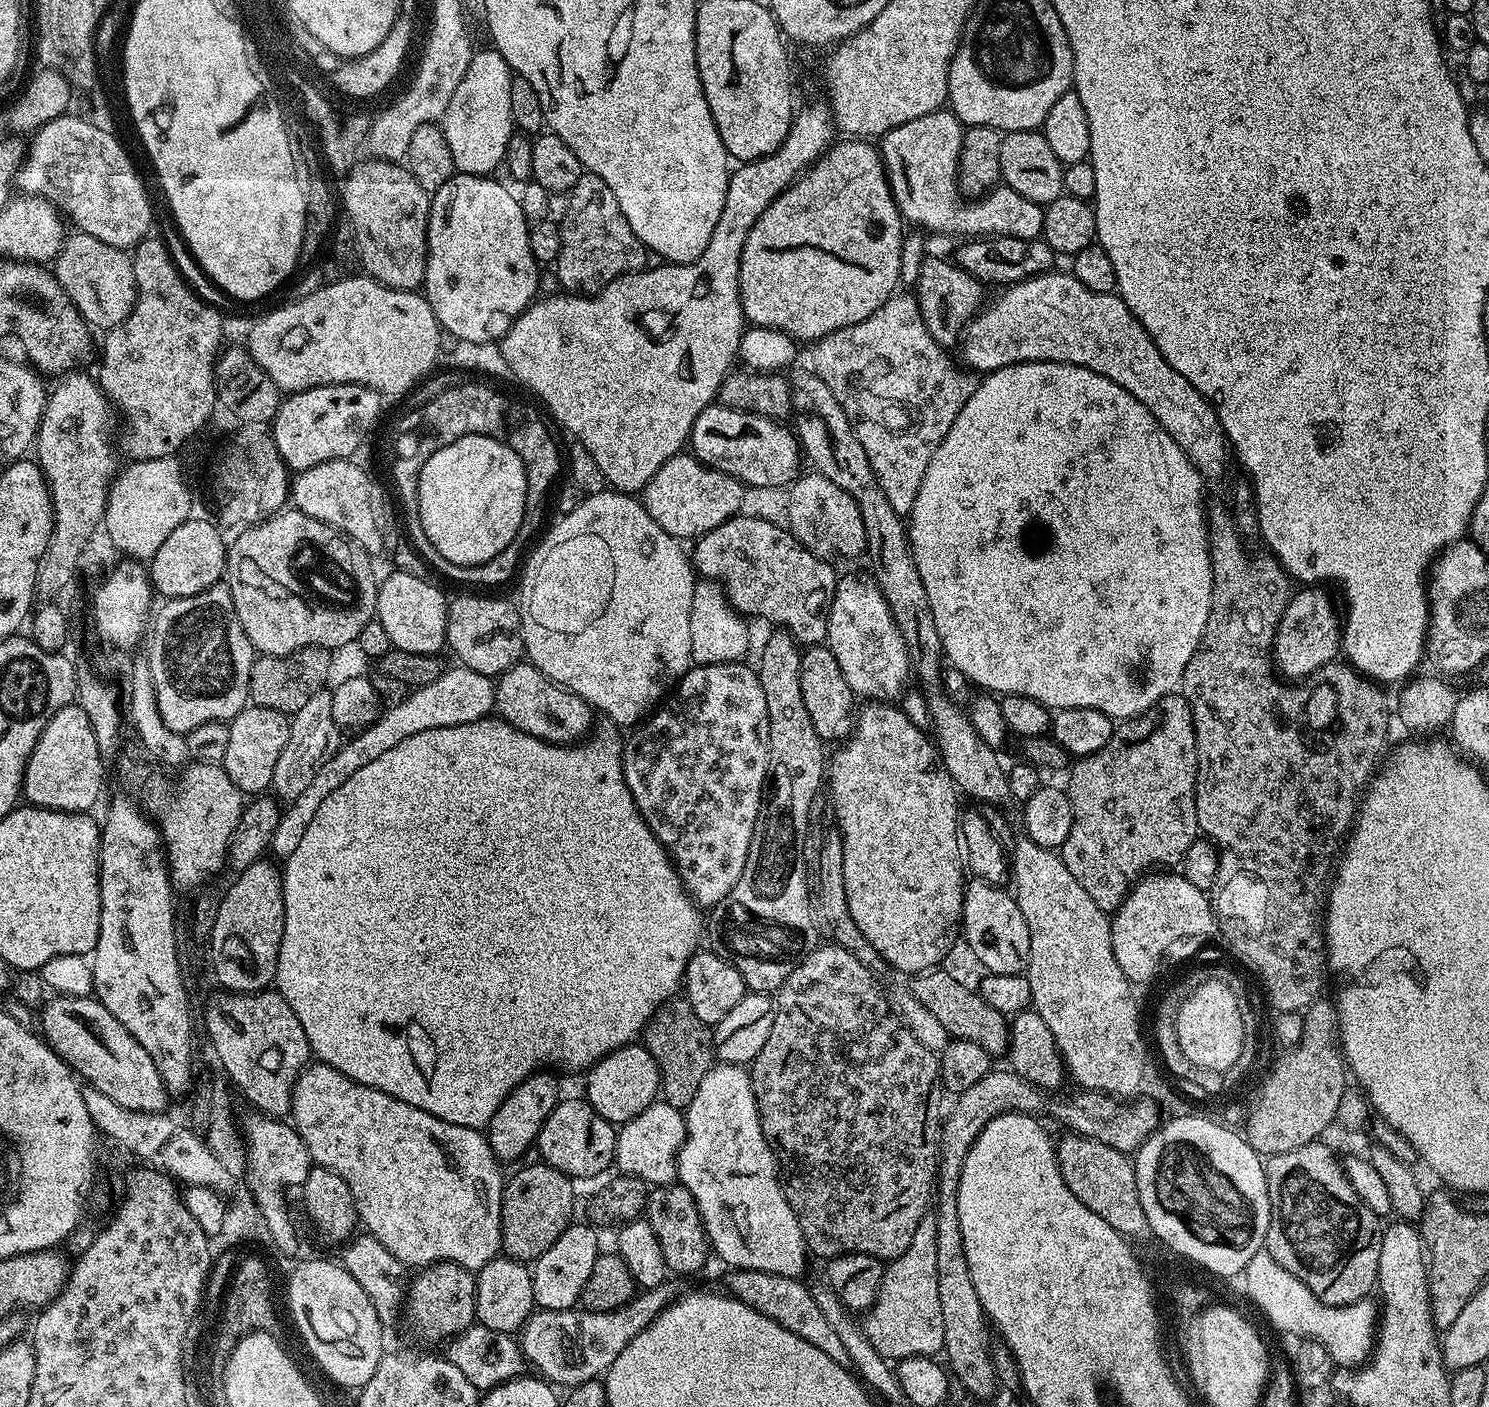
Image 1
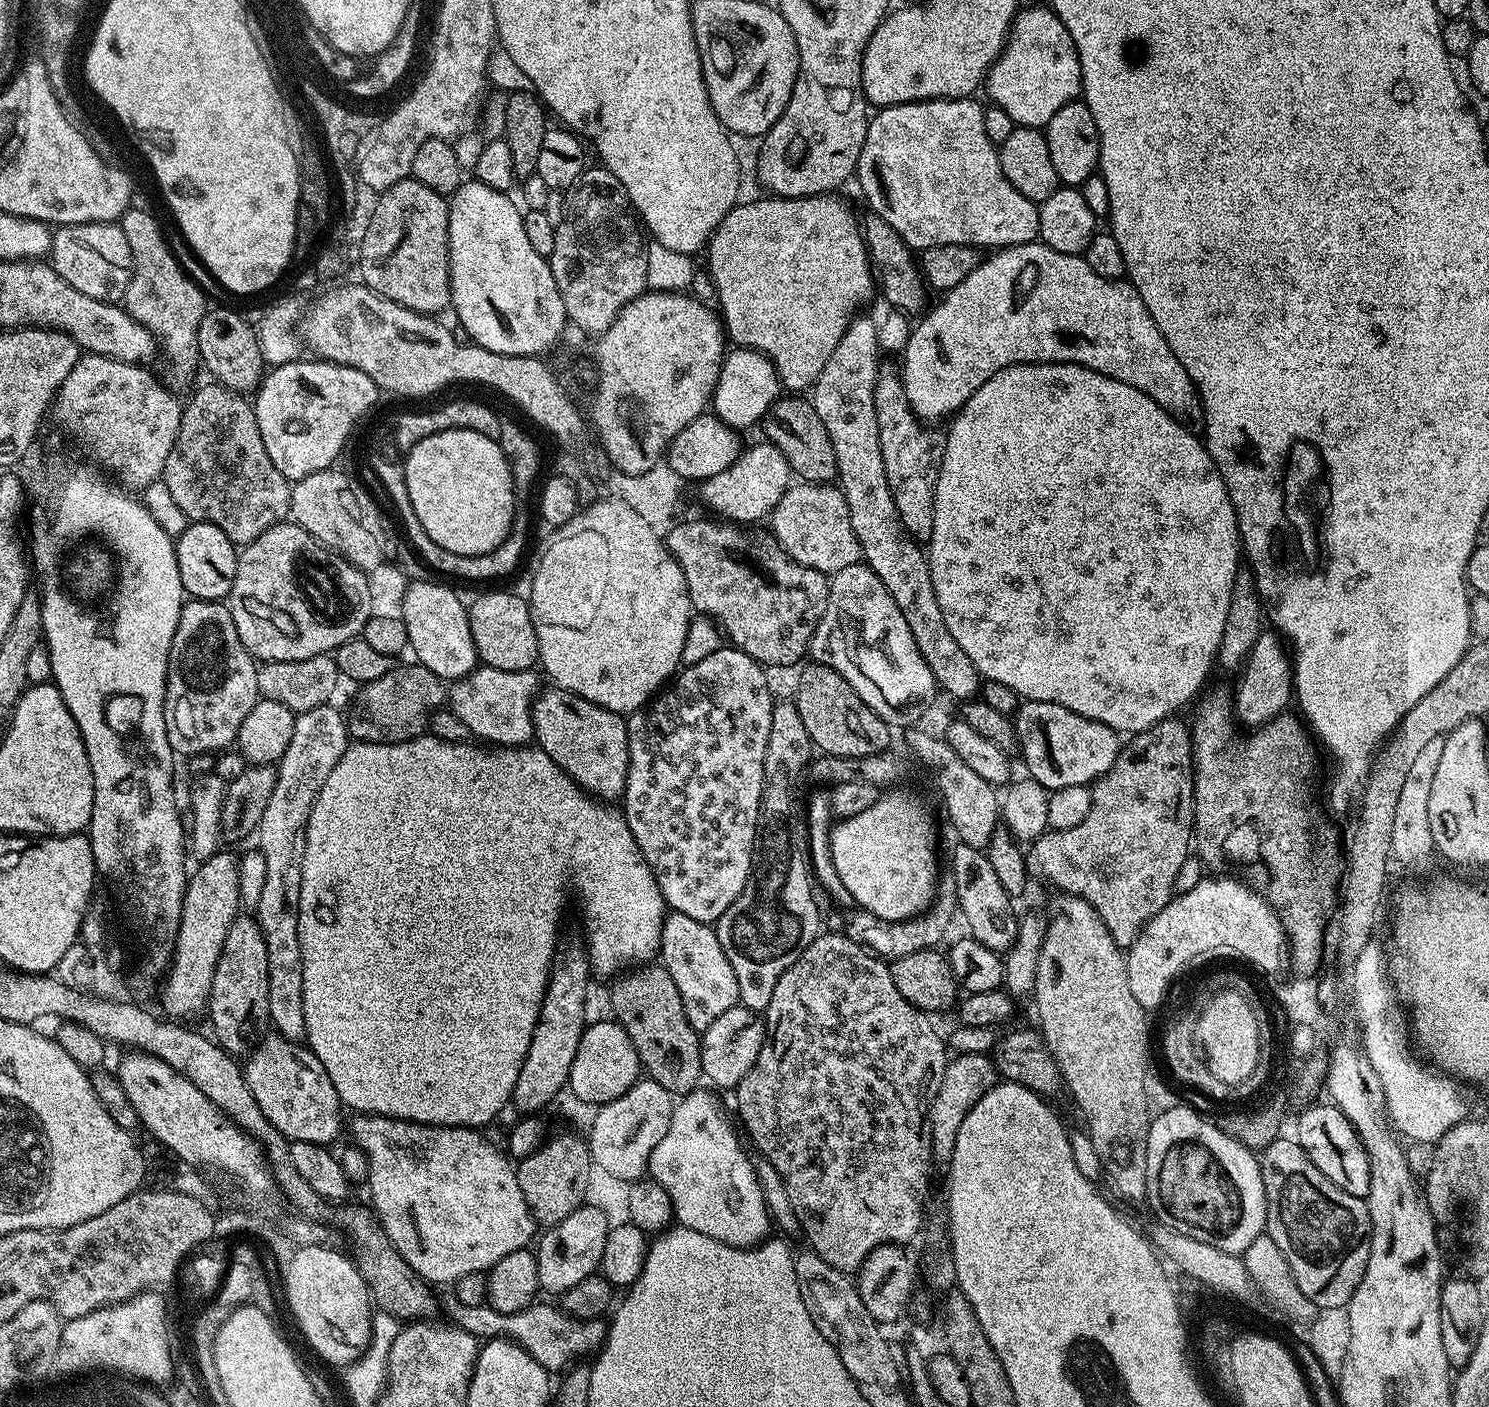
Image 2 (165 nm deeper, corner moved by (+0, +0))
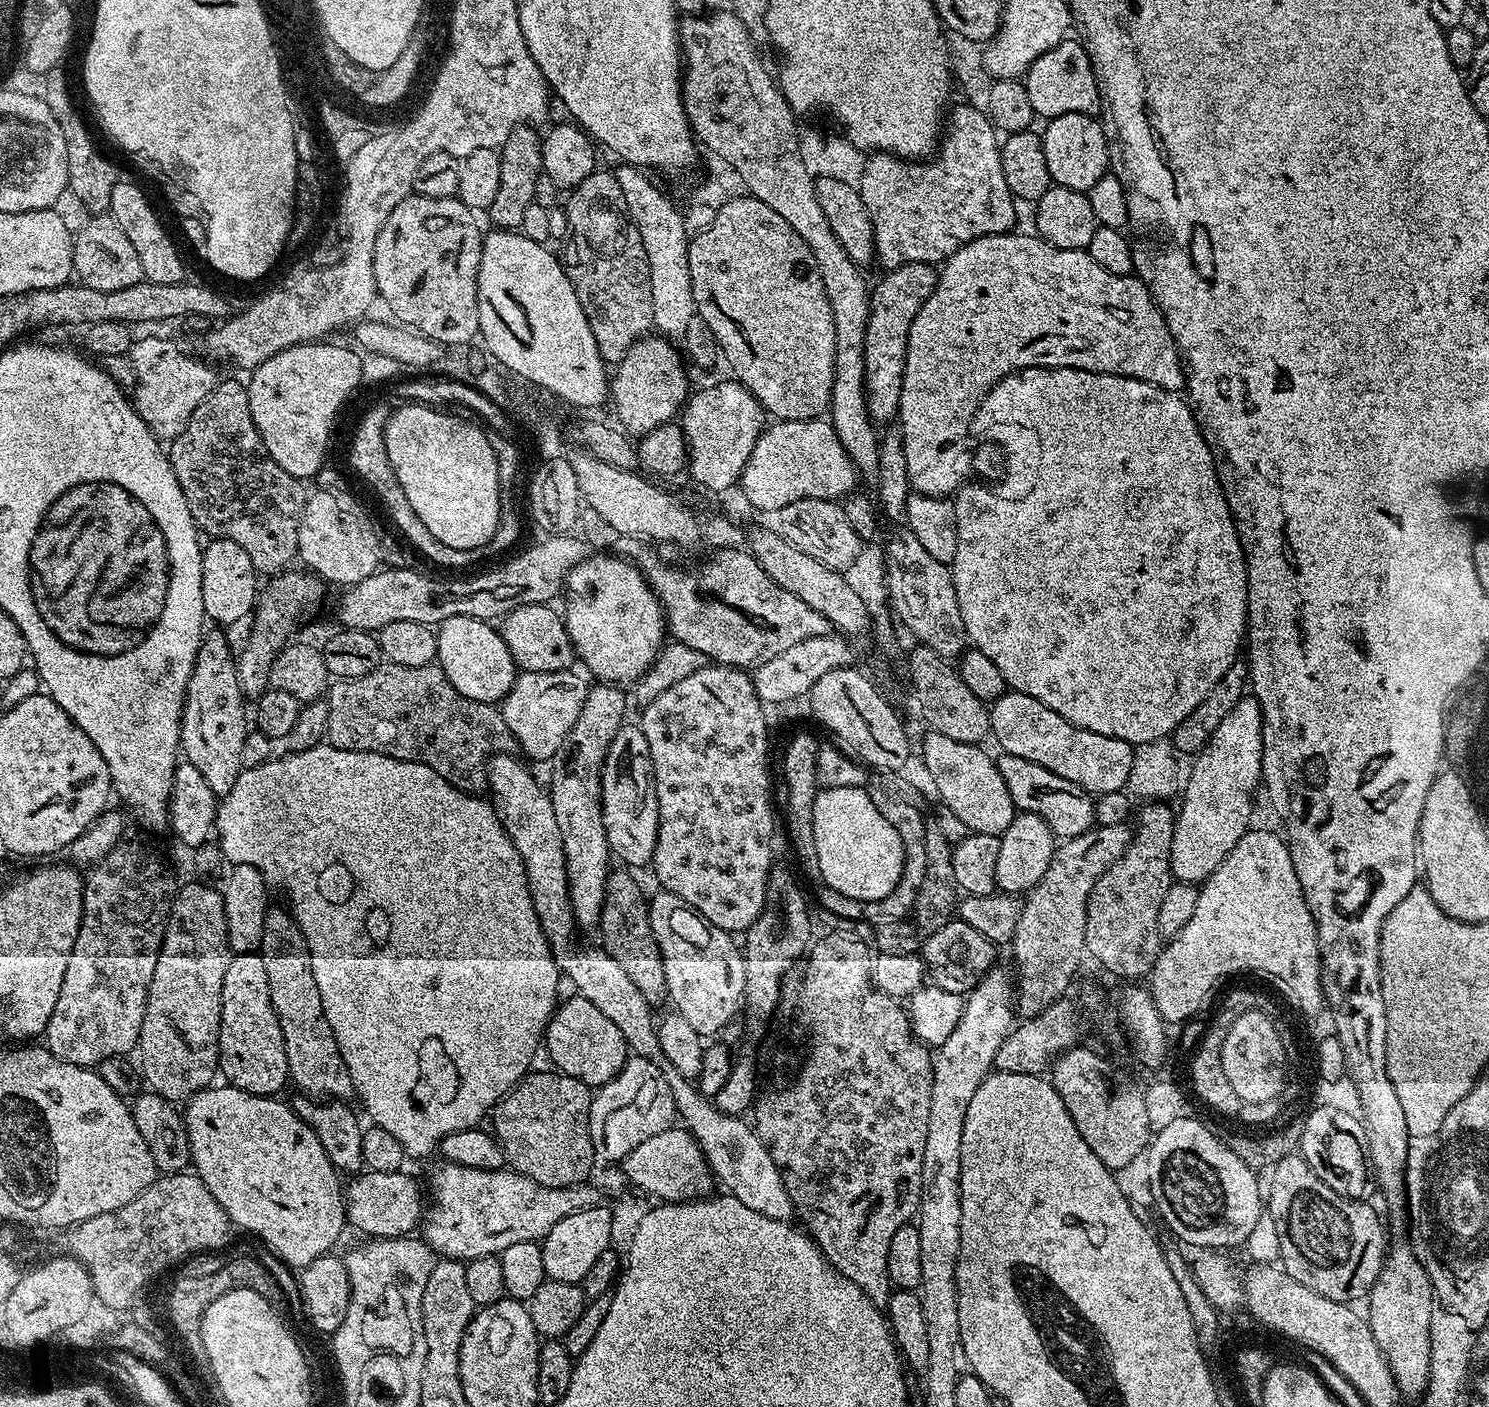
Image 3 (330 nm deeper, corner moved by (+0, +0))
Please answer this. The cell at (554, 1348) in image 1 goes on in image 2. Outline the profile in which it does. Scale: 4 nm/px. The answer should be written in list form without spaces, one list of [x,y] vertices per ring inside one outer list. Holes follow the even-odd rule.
[[[543,1302],[534,1303],[526,1310],[518,1311],[513,1315],[502,1315],[500,1311],[494,1310],[485,1303],[466,1308],[452,1308],[448,1320],[455,1327],[466,1330],[478,1340],[509,1336],[552,1374],[556,1374],[558,1370],[565,1371],[584,1354],[593,1355],[599,1351],[607,1336],[607,1323],[603,1319],[579,1320],[568,1315],[563,1309],[555,1310],[554,1307]]]

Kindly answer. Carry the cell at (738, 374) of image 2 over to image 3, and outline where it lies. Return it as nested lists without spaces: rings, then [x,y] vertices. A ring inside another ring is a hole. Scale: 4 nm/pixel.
[[[727,379],[697,392],[695,389],[684,401],[678,420],[688,443],[687,475],[692,475],[694,483],[709,488],[713,494],[722,493],[739,481],[754,450],[754,442],[758,442],[766,428],[764,407],[756,401],[754,394],[735,379]]]

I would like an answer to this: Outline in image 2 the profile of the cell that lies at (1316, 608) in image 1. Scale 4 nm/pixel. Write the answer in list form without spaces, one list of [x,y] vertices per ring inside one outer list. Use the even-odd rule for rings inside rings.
[[[1261,631],[1258,642],[1254,642],[1254,650],[1239,673],[1240,685],[1234,691],[1234,716],[1241,725],[1245,724],[1245,729],[1255,730],[1262,724],[1269,724],[1287,709],[1284,707],[1294,696],[1292,666],[1285,641],[1275,631]]]

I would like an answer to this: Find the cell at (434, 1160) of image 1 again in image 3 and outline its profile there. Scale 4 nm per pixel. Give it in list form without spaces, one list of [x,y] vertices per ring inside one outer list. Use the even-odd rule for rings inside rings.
[[[447,1162],[441,1165],[432,1176],[433,1204],[431,1200],[430,1211],[422,1220],[422,1239],[432,1247],[437,1257],[446,1260],[467,1262],[483,1256],[499,1256],[506,1246],[514,1246],[514,1242],[543,1241],[546,1233],[554,1230],[562,1218],[570,1218],[570,1214],[578,1214],[578,1210],[590,1210],[602,1204],[602,1192],[591,1182],[565,1188],[547,1188],[511,1170],[487,1172]]]

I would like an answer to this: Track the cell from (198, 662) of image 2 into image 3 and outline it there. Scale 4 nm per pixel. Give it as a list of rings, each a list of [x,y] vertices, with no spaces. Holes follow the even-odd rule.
[[[212,630],[200,641],[200,649],[184,692],[184,710],[180,718],[179,751],[206,778],[206,783],[217,798],[223,798],[234,786],[242,770],[239,758],[242,738],[250,731],[250,716],[244,713],[246,697],[236,673],[234,648],[228,645],[223,631]]]

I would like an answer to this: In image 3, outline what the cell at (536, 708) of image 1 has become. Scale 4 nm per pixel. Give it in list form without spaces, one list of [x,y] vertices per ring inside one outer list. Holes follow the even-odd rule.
[[[625,723],[618,734],[614,734],[600,777],[602,822],[606,826],[611,855],[615,859],[617,856],[624,863],[621,865],[632,870],[637,870],[643,864],[644,867],[651,865],[658,838],[658,810],[656,793],[652,787],[650,746],[646,746],[646,734],[635,723]]]

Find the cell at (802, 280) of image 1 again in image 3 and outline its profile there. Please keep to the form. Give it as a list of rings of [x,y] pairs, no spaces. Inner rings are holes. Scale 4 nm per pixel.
[[[753,196],[736,197],[711,216],[712,221],[688,241],[690,286],[696,314],[710,326],[723,363],[732,367],[731,375],[754,394],[769,417],[777,421],[823,417],[832,403],[836,373],[834,314],[830,314],[814,254],[775,210]]]

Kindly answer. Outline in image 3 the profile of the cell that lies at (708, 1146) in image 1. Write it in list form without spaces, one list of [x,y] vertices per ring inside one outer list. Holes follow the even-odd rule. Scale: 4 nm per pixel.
[[[673,1126],[636,1146],[620,1162],[627,1181],[665,1203],[687,1203],[705,1197],[714,1178],[698,1142],[689,1132]]]

